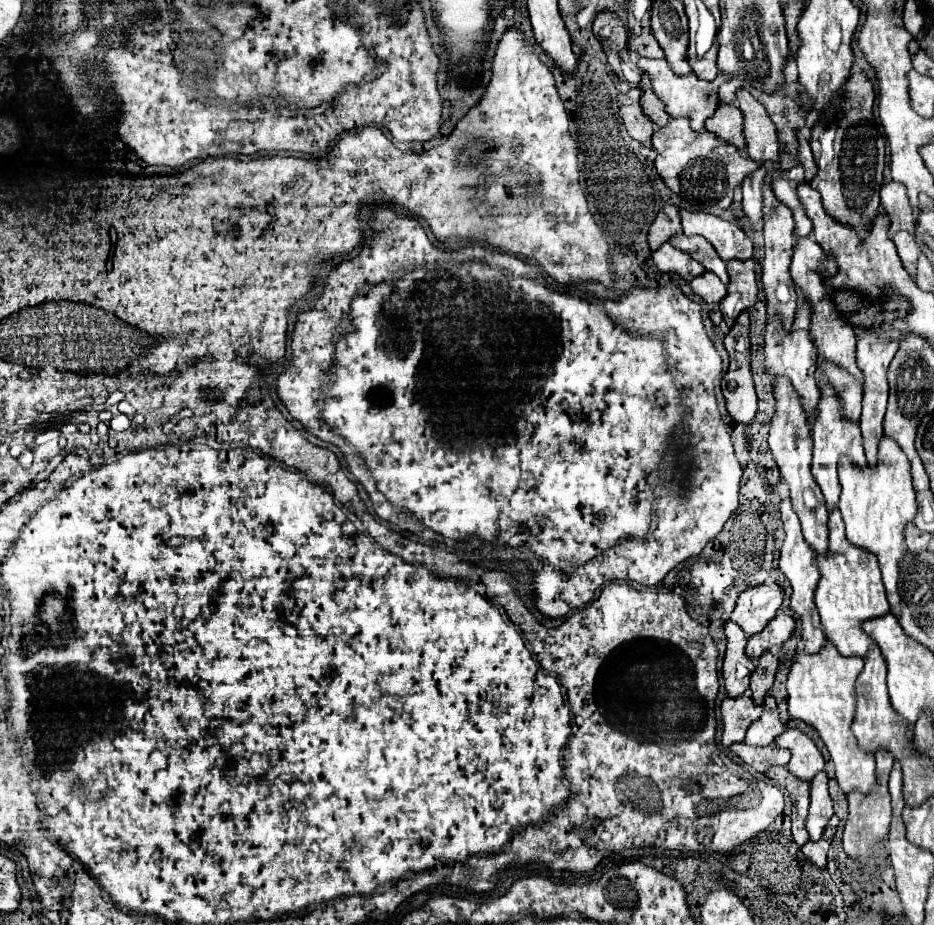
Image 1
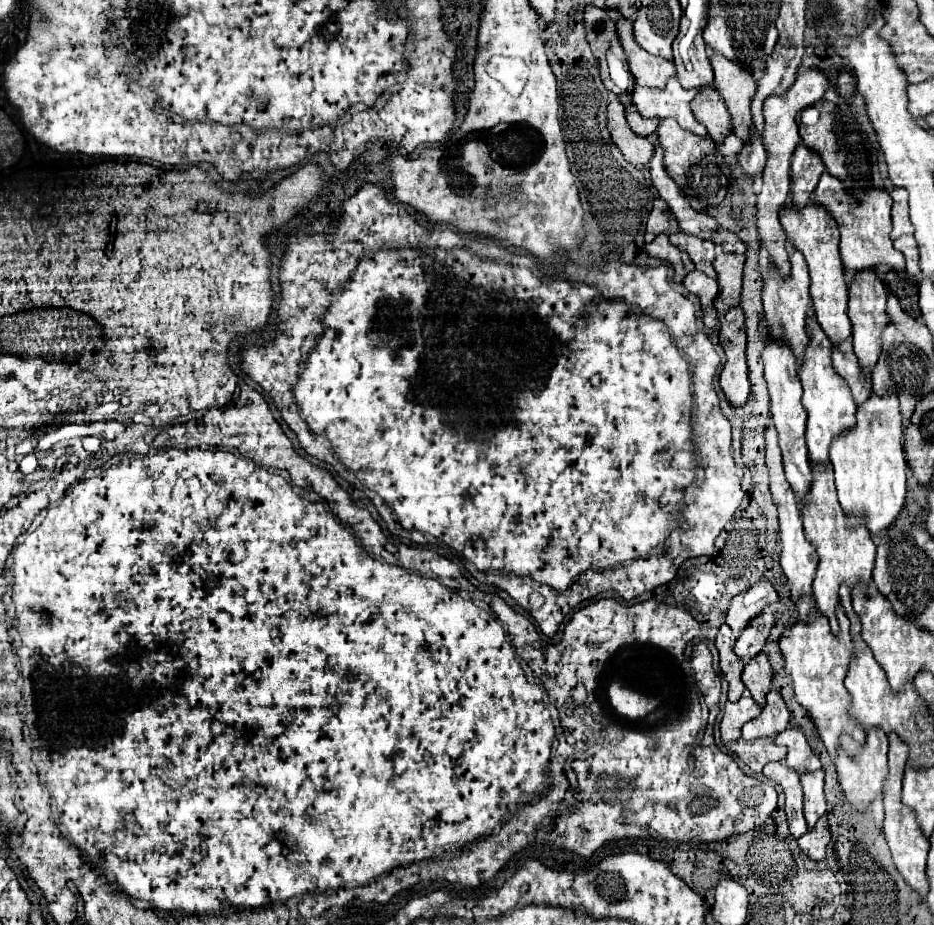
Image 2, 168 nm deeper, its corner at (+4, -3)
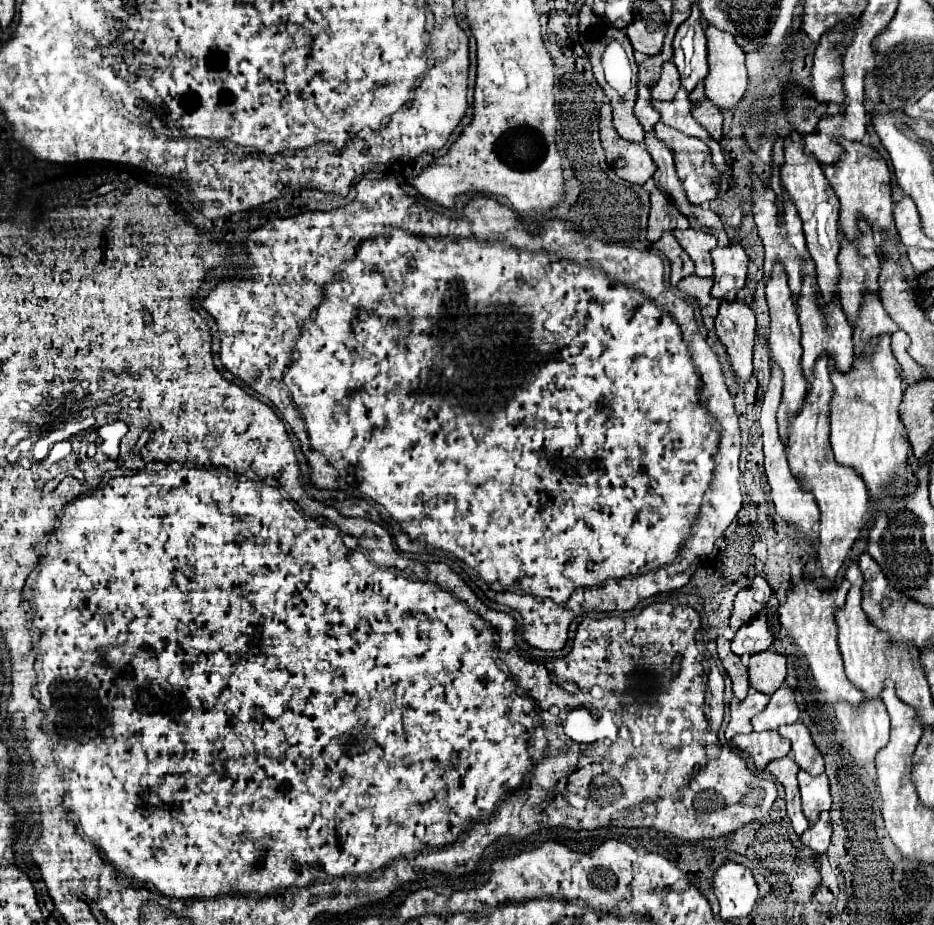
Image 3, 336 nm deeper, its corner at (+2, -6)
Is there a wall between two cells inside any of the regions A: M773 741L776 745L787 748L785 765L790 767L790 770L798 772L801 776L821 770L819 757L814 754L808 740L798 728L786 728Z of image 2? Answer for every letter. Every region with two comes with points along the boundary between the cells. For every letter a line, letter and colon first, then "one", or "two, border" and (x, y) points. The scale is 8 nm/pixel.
A: one

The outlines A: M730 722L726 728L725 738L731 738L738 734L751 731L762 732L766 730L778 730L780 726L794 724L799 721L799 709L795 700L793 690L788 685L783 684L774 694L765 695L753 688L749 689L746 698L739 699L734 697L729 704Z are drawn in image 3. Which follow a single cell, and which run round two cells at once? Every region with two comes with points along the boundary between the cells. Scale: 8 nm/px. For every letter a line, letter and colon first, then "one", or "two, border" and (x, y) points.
A: two, border (771, 695), (765, 707), (750, 721), (753, 730)

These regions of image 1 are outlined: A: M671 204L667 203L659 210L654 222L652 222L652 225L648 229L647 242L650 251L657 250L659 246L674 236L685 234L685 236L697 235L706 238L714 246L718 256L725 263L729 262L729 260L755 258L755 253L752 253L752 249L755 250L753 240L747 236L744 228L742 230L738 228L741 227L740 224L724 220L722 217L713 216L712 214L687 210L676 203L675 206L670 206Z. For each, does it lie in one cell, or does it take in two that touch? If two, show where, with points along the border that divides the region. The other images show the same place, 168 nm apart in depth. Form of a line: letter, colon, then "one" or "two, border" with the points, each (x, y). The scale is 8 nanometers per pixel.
A: two, border (679, 206), (678, 213), (683, 233)

